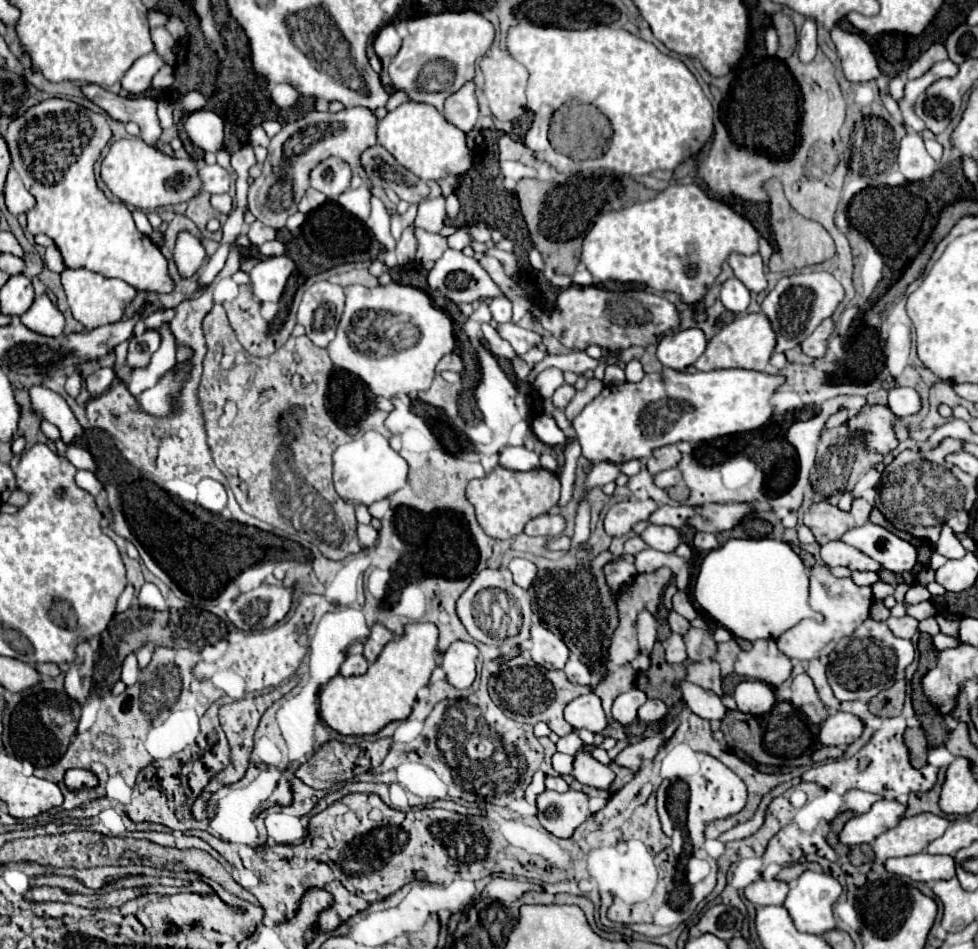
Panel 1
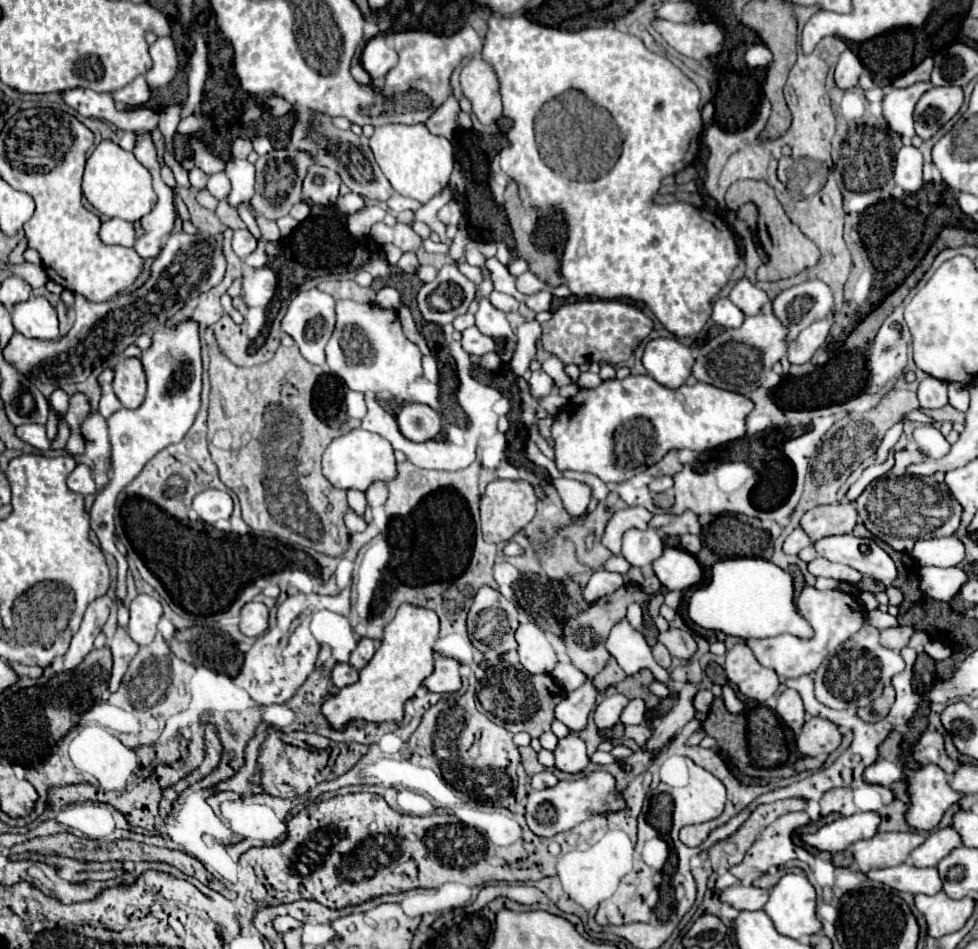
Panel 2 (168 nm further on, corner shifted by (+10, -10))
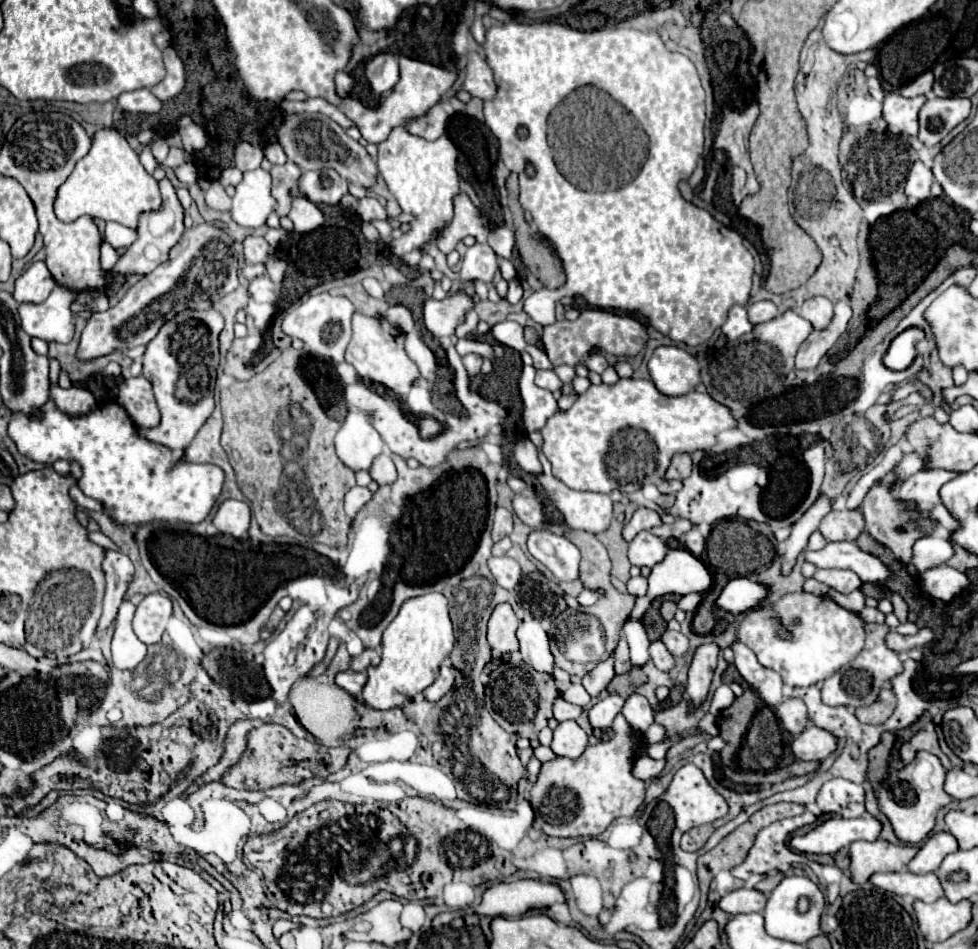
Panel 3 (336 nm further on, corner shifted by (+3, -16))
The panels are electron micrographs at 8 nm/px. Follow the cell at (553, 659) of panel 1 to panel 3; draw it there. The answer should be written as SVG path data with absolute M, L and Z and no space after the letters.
M523 620L517 628L517 640L521 646L523 662L537 672L553 670L553 654L549 650L549 636L539 620Z

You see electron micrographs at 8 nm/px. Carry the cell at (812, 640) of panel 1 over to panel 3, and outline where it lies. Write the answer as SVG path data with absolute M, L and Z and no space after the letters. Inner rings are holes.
M799 592L785 594L775 604L753 610L739 624L737 640L749 646L763 666L779 672L787 686L795 688L825 682L841 666L853 662L863 650L865 632L859 614L837 606L829 596ZM779 628L783 628L789 638L781 638Z

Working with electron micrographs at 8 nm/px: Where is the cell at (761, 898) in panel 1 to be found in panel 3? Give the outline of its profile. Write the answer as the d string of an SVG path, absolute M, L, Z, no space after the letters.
M739 888L739 890L725 894L719 900L719 908L725 910L727 914L735 916L735 914L741 914L741 912L761 912L765 908L765 902L767 902L767 898L759 890Z

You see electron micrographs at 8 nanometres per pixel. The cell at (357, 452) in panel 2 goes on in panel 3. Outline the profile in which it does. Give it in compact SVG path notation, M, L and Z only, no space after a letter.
M349 410L335 436L335 448L351 470L369 470L373 458L383 452L383 438L371 424L371 412Z

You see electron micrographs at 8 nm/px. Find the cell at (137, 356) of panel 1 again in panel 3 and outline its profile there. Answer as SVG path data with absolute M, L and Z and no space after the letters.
M145 376L125 378L121 382L121 392L119 392L117 400L127 408L127 412L131 412L131 418L141 428L159 426L161 414L155 404L155 398L153 398L151 384Z

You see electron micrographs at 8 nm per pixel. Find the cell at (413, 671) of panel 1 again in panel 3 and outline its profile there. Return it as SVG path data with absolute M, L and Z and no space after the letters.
M439 592L409 598L401 604L397 618L383 632L383 658L381 664L369 668L369 680L363 688L365 704L377 710L401 706L405 700L423 692L439 676L439 666L451 654L455 644L453 624L449 618L447 598Z

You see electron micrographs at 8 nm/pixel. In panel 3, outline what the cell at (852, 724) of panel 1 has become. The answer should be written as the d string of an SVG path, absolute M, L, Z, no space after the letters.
M809 726L801 734L795 736L791 750L797 760L817 760L821 762L835 750L835 736L823 728Z

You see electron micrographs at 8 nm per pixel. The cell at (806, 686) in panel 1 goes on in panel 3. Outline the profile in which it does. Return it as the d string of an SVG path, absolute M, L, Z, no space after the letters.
M789 698L781 702L781 706L777 708L777 716L787 732L799 734L807 724L807 706L801 698Z

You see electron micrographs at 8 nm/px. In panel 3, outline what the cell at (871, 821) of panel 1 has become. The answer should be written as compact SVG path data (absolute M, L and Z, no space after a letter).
M873 816L829 818L803 836L791 838L791 848L807 854L835 854L855 840L873 842L881 832L881 822Z

